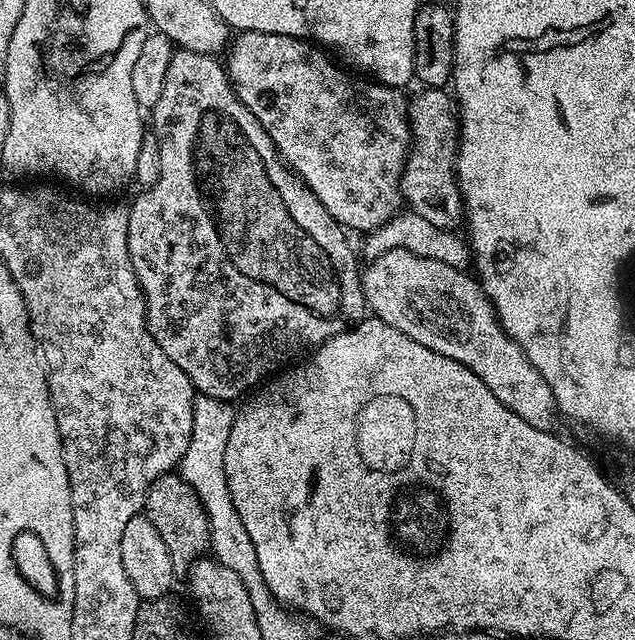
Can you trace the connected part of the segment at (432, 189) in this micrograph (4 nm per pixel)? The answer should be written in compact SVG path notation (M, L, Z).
M425 88L420 92L409 102L409 131L413 133L413 141L401 173L401 197L412 213L423 216L435 228L456 231L465 213L457 187L457 143L461 132L457 99L445 88Z

